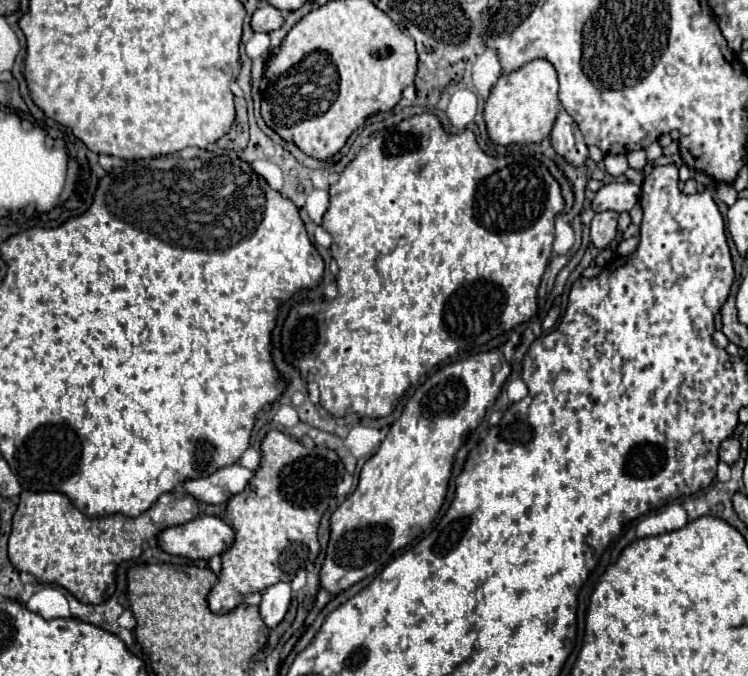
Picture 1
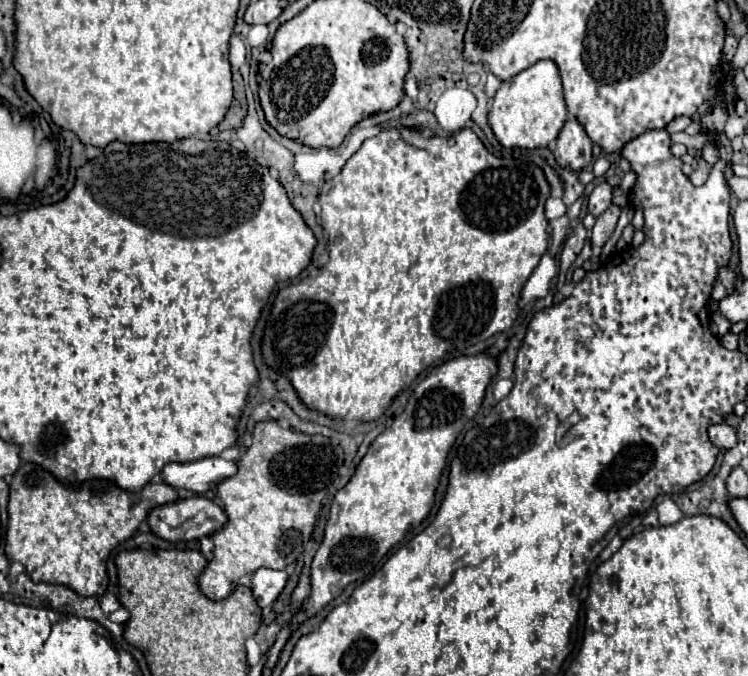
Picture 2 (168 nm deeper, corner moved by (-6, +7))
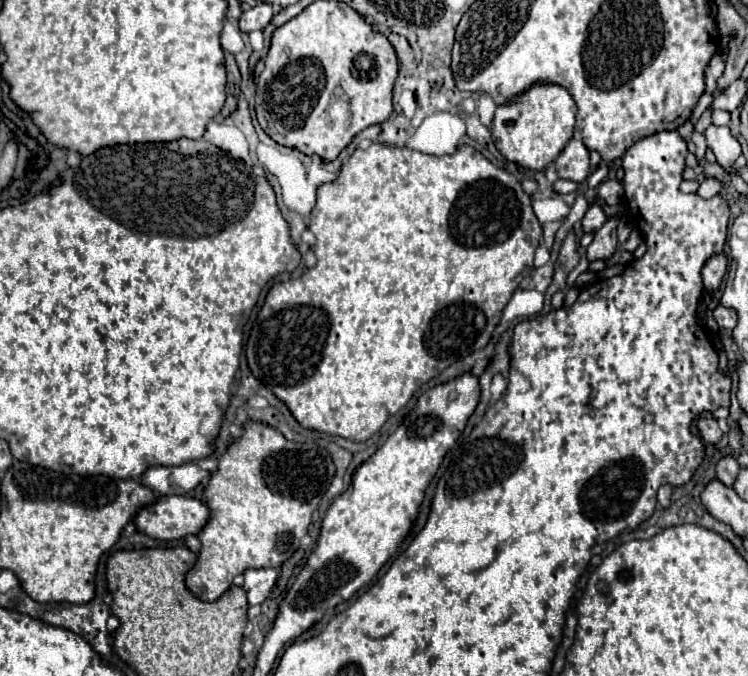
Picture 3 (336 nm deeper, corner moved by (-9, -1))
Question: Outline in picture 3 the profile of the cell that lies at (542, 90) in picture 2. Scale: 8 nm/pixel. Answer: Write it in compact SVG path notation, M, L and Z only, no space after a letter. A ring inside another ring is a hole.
M534 84L514 102L498 106L492 122L492 138L498 152L528 170L544 170L552 164L572 138L576 124L576 104L568 90L556 84Z

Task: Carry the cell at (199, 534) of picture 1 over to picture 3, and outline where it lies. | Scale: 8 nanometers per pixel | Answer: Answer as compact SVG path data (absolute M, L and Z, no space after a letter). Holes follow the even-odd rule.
M160 496L134 516L134 524L138 532L152 538L180 540L186 534L196 534L208 516L208 506L192 496Z

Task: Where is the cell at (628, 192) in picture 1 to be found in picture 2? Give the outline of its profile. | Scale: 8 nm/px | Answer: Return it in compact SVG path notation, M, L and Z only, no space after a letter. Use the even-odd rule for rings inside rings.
M601 182L599 186L595 186L595 190L589 196L589 212L593 216L599 216L611 206L611 198L613 198L613 186L607 182Z

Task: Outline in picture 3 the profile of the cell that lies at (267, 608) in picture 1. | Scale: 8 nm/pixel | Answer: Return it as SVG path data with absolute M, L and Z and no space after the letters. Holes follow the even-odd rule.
M248 568L244 574L244 590L250 604L262 604L278 578L276 568Z

